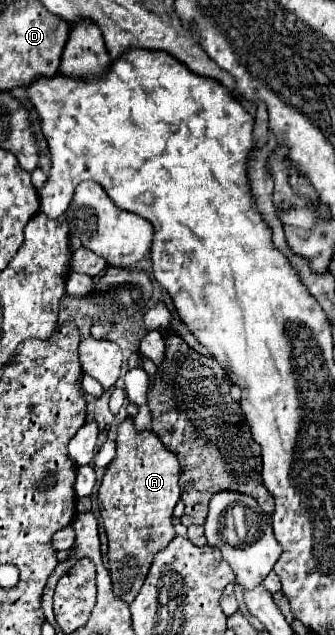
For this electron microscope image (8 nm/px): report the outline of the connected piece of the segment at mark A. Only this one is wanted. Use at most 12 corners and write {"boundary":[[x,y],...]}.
{"boundary":[[133,419],[99,487],[113,593],[173,539],[179,461]]}

